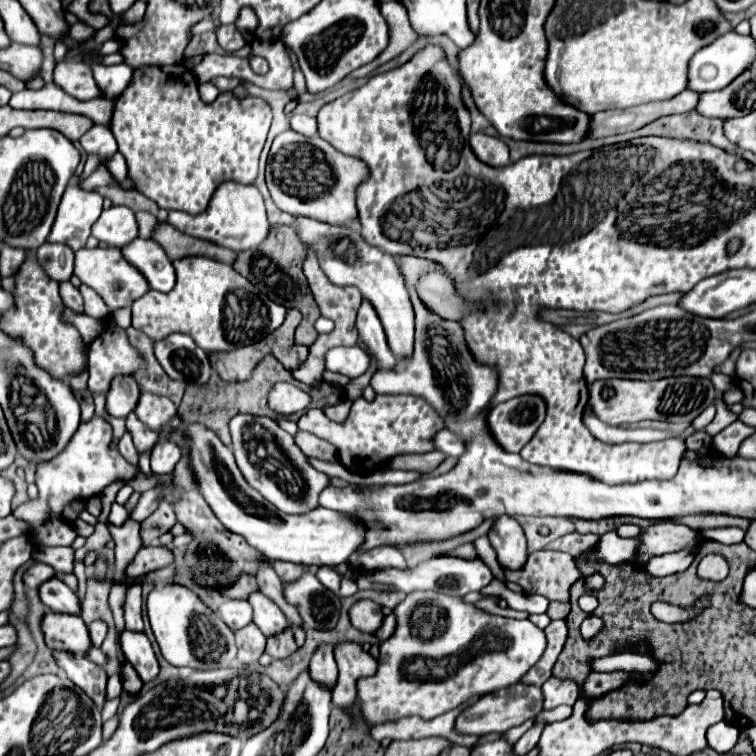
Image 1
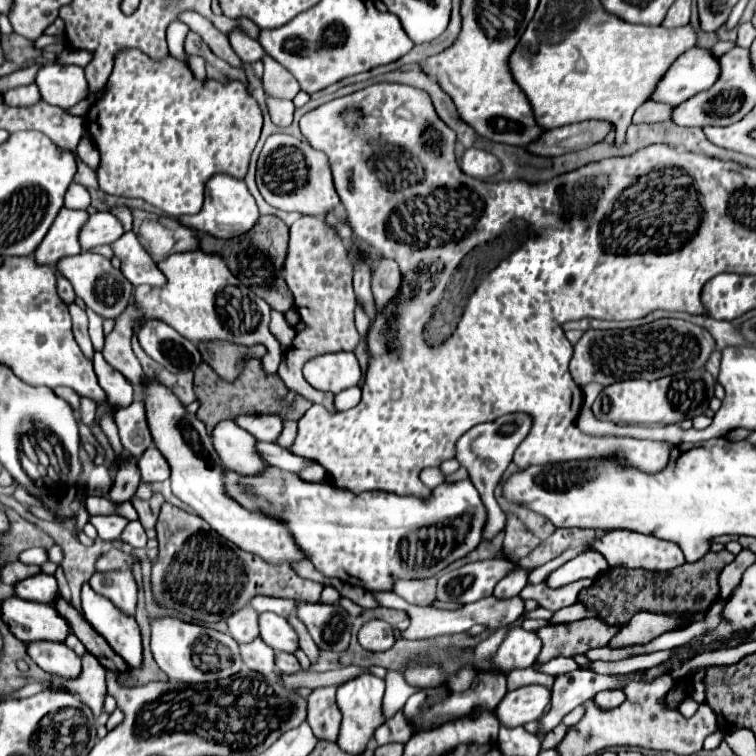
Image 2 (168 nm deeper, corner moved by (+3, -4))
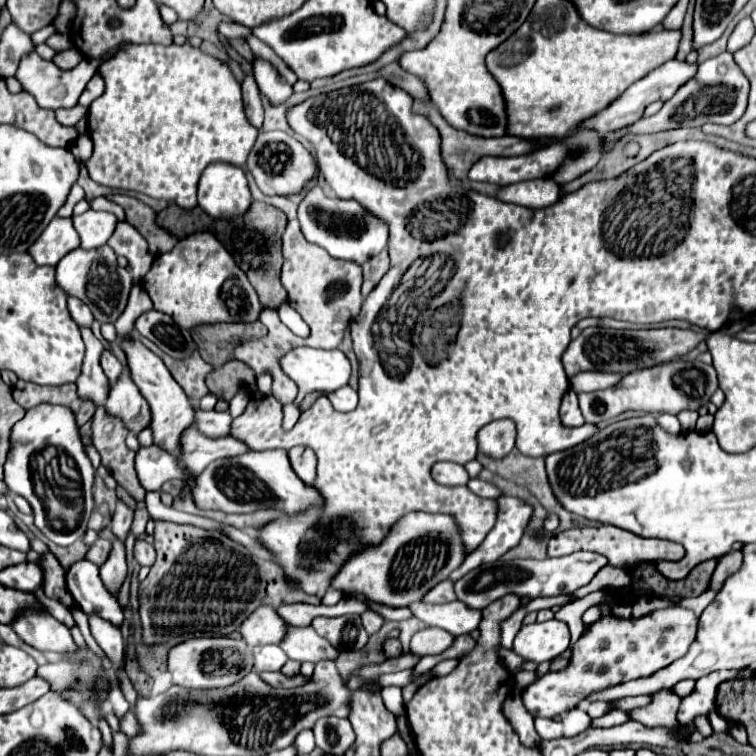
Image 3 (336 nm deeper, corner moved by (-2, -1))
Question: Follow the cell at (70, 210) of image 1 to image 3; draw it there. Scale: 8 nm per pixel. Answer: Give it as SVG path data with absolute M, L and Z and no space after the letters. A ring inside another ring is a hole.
M54 217L46 231L36 239L36 243L28 251L38 265L56 265L66 253L76 247L80 247L80 239L72 227L72 219Z

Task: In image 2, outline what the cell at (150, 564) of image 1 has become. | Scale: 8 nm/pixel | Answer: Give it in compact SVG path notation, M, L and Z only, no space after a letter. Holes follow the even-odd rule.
M111 548L109 552L105 552L103 556L97 558L95 562L95 570L117 570L119 566L131 568L131 564L135 562L135 558L131 554L125 554L117 548Z

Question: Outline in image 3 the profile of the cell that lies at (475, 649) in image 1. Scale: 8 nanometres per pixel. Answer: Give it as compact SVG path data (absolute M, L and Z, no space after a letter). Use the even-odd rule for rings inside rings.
M546 621L524 625L514 639L514 653L524 657L526 661L542 663L558 657L568 649L570 631L562 621Z

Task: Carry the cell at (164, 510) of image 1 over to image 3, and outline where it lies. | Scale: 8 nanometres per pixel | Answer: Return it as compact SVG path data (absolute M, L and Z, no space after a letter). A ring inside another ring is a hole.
M96 407L96 413L92 417L92 433L92 443L102 457L102 465L136 503L142 503L146 489L140 487L138 475L134 471L136 453L124 443L128 431L122 419L108 415L104 407Z

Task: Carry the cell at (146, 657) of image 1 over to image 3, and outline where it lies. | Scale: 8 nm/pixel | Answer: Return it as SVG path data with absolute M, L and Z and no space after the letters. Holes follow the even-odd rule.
M78 561L66 571L66 585L74 601L82 607L82 611L90 615L102 615L102 619L122 627L124 623L124 609L118 603L118 597L112 595L100 575L98 567L90 561Z

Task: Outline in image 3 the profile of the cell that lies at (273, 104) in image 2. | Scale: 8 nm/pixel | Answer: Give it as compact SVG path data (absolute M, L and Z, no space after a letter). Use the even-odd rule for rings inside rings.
M256 57L252 61L252 65L254 65L256 83L258 83L262 95L266 95L272 105L284 103L294 93L292 87L286 81L282 81L282 77L278 75L278 71L274 71L274 67L270 63L264 63L262 59Z

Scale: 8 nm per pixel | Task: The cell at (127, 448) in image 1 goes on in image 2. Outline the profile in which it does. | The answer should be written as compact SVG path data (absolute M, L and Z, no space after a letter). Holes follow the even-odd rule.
M129 458L129 462L125 462L125 466L121 466L121 470L115 476L115 482L107 494L107 498L113 504L123 504L127 502L135 490L139 486L139 474L137 474L137 462L133 458Z

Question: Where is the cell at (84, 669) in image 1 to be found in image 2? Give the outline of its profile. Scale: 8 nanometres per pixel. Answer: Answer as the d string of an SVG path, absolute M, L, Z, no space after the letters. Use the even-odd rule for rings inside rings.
M29 642L27 654L49 674L63 678L75 678L81 674L81 658L63 642Z

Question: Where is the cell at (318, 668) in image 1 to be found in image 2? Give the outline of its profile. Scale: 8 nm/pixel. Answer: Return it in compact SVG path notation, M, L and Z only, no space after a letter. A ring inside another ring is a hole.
M333 686L317 688L307 698L309 700L307 724L311 726L317 740L337 742L339 726L341 726L341 712L335 702L335 690L337 688L333 688Z

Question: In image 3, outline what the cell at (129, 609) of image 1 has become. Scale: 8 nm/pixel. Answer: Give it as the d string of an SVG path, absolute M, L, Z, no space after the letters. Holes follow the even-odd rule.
M114 541L108 561L100 567L100 579L108 591L118 593L122 589L126 577L128 577L128 565L126 565L124 545L120 541Z

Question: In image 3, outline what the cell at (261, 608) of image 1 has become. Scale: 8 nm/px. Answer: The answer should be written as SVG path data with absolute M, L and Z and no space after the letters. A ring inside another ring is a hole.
M286 623L286 639L282 639L278 647L282 647L288 659L294 659L300 663L304 661L318 663L320 659L336 657L336 649L326 639L322 639L314 631L314 627L294 627Z

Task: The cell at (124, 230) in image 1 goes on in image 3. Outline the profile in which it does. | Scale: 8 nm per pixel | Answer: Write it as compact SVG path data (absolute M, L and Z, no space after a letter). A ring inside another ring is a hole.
M86 211L74 219L74 229L78 231L82 239L82 249L96 249L106 245L110 235L114 233L114 227L118 225L118 219L106 211Z

